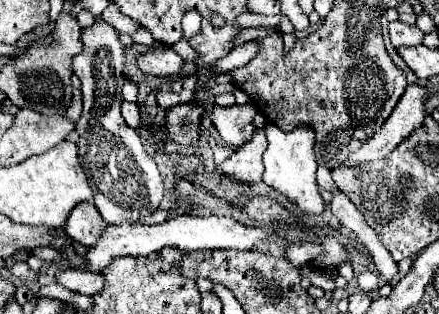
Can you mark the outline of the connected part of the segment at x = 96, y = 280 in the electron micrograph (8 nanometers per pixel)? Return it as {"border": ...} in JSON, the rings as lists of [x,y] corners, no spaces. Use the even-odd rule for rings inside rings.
{"border":[[[61,269],[55,273],[55,281],[71,291],[77,291],[81,295],[97,295],[103,289],[103,277],[99,273],[91,271],[79,271],[79,269]]]}

